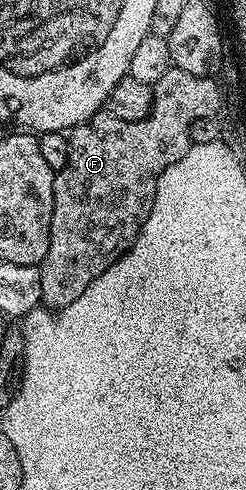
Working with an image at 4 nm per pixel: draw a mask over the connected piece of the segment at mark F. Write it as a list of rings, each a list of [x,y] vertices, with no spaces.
[[[174,66],[169,70],[165,70],[165,74],[161,74],[161,78],[153,87],[155,89],[155,93],[153,94],[153,106],[151,107],[151,113],[145,118],[141,118],[137,122],[121,122],[121,118],[113,118],[107,111],[100,110],[85,122],[81,122],[77,127],[70,129],[69,162],[62,170],[55,174],[55,181],[53,182],[53,218],[49,226],[49,250],[45,250],[45,258],[42,264],[38,265],[39,273],[41,274],[42,303],[46,305],[48,309],[58,310],[60,308],[70,308],[78,305],[81,294],[85,294],[85,290],[88,286],[101,274],[105,274],[105,270],[109,270],[111,263],[119,259],[119,257],[130,248],[132,242],[137,238],[137,234],[141,230],[145,218],[149,218],[149,210],[153,210],[155,182],[158,176],[160,176],[166,168],[173,166],[173,162],[177,162],[191,149],[193,143],[191,127],[193,127],[198,120],[207,120],[210,116],[214,116],[214,118],[218,117],[224,108],[223,100],[219,93],[215,92],[214,84],[210,84],[210,81],[197,80],[194,77],[187,76],[187,72]]]

